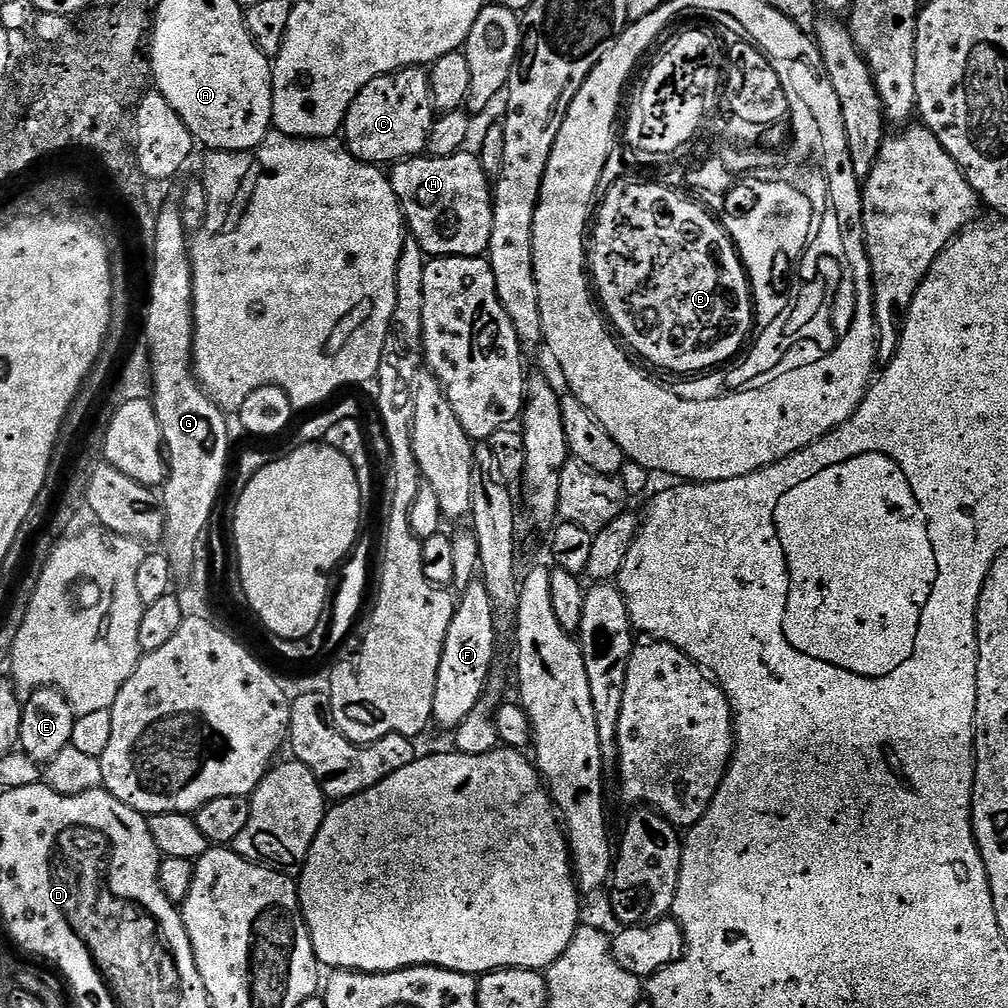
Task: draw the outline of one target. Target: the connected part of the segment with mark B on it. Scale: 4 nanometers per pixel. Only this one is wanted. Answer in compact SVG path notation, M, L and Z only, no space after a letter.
M623 183L616 184L608 193L607 191L603 193L598 204L598 211L594 216L594 231L590 236L590 276L594 281L599 303L611 327L637 357L640 355L642 359L649 360L650 363L657 364L668 372L704 374L709 370L720 368L721 365L727 364L730 354L736 352L736 344L744 340L744 332L748 332L748 292L744 292L744 266L741 264L741 258L736 251L736 245L732 242L732 237L724 231L719 219L703 203L695 204L690 197L683 196L682 193L675 192L664 184Z

